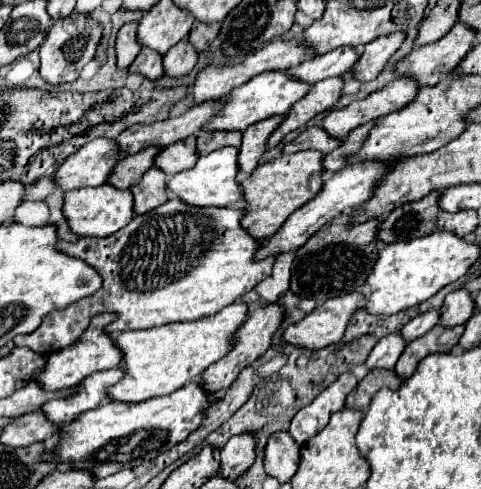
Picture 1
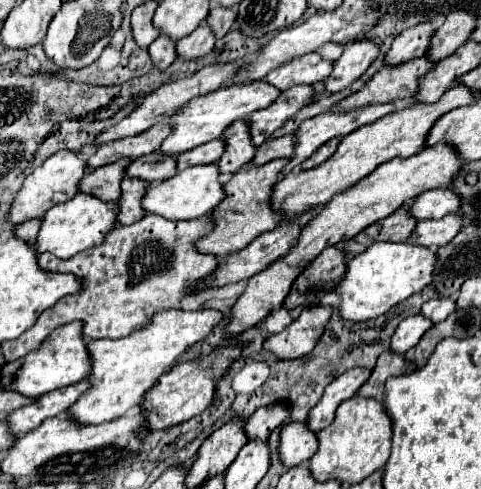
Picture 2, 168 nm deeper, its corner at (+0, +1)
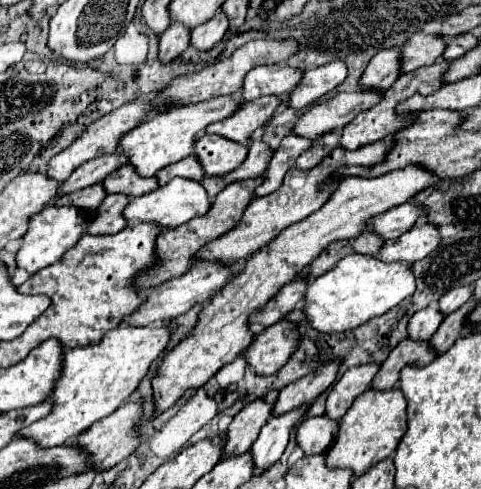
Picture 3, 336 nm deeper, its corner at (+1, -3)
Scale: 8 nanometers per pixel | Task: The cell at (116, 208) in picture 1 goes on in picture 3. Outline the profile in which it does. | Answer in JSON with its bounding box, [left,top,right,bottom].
[16,207,88,275]

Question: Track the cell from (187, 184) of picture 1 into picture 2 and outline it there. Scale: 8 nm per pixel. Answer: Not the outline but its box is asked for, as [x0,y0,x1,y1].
[143,165,225,221]

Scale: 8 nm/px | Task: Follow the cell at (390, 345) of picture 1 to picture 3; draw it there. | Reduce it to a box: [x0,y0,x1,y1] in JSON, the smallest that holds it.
[408,305,444,341]

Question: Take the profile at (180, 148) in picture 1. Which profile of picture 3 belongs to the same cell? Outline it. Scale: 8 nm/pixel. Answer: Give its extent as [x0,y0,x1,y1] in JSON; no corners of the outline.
[102,165,158,197]

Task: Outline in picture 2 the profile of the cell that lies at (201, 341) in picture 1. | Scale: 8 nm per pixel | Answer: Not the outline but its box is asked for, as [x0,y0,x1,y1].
[69,309,223,423]

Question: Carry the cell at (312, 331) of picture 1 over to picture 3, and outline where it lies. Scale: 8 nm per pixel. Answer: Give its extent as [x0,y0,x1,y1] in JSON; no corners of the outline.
[244,319,300,375]

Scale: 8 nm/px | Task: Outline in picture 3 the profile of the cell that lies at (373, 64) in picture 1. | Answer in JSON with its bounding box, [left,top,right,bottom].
[288,61,346,109]

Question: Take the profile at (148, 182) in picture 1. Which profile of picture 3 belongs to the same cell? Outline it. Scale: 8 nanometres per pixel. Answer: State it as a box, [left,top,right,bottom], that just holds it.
[86,193,128,235]

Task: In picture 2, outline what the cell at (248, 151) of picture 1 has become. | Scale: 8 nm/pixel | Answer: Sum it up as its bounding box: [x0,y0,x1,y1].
[219,119,255,173]

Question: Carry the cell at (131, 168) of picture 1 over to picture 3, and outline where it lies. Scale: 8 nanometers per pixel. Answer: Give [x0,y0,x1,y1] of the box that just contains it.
[56,183,106,213]

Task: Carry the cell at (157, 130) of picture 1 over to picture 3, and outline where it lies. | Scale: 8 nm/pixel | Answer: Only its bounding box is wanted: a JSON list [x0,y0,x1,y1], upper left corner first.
[50,153,126,205]

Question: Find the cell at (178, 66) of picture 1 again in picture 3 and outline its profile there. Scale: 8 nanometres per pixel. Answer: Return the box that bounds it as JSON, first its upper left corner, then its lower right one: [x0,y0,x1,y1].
[190,11,228,51]

